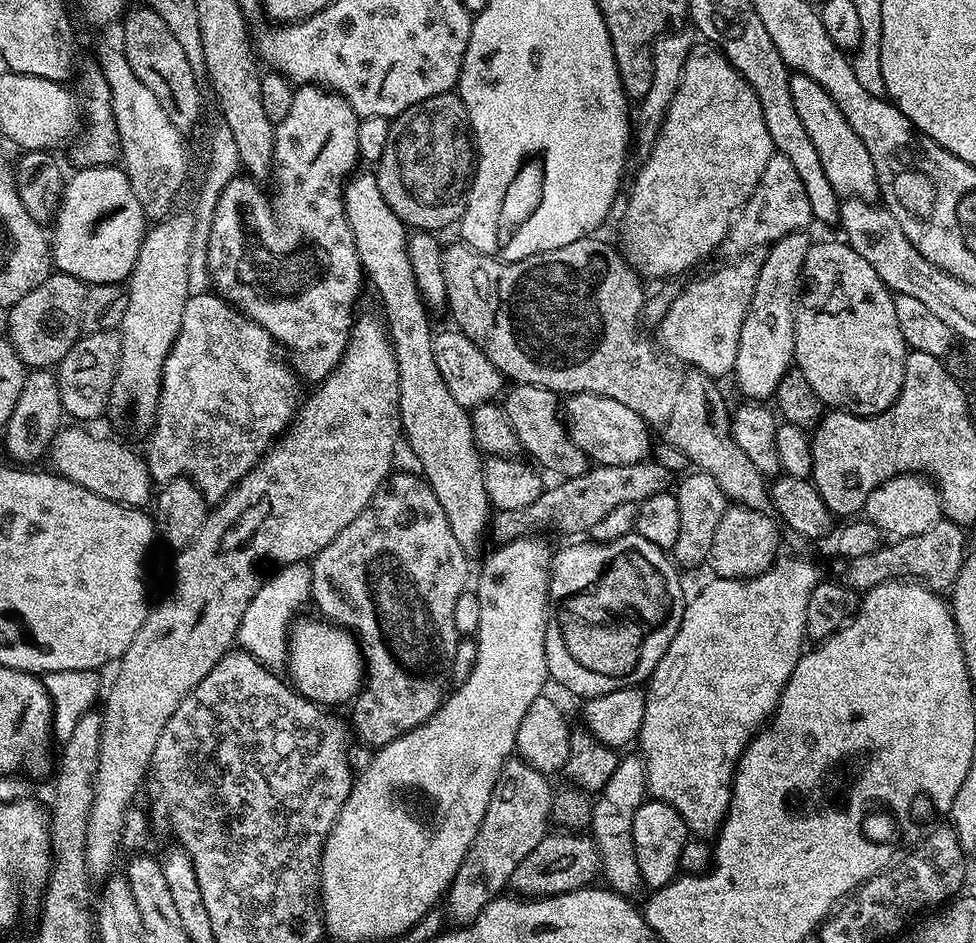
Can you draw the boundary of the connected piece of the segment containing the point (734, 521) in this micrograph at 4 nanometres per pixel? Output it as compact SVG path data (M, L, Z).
M729 506L722 514L722 522L718 522L718 530L714 530L714 542L708 551L707 567L712 567L716 571L713 573L721 580L751 580L761 576L778 559L776 547L780 544L779 531L781 529L777 521L767 511Z

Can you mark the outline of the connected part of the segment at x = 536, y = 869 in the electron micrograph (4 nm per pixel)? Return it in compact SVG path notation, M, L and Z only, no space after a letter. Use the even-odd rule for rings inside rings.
M556 830L545 834L542 842L538 842L538 846L534 846L534 850L530 850L530 854L522 858L522 862L518 862L510 888L513 893L524 898L557 896L589 887L600 871L600 854L591 835Z

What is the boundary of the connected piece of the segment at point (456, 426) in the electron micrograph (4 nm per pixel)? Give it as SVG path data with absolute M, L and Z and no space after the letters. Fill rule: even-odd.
M360 170L349 176L344 185L343 197L344 214L354 237L354 246L358 250L360 267L366 273L367 283L376 287L376 292L384 303L382 316L386 321L388 339L392 341L392 349L398 362L398 406L403 439L408 441L410 450L414 450L414 454L418 454L422 461L422 475L432 487L434 498L442 502L442 510L446 510L446 518L450 522L454 538L458 538L458 546L462 546L465 553L472 554L479 546L480 539L486 536L486 529L490 524L490 505L486 486L482 482L484 460L475 444L469 409L454 400L438 372L431 353L434 328L428 321L429 309L420 299L420 292L416 289L414 270L410 270L407 250L409 229L400 221L398 214L394 214L394 210L386 206L386 198L382 198L382 190L378 190L375 171Z

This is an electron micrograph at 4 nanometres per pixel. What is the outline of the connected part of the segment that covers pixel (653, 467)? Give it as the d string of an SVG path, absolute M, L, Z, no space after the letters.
M652 458L630 466L601 464L589 467L588 471L583 472L581 476L575 476L569 480L561 479L557 483L560 484L557 488L545 487L540 496L534 498L534 502L530 502L530 506L522 506L522 510L518 510L520 520L514 532L514 540L519 536L543 533L545 531L543 528L553 528L556 532L565 532L566 535L572 536L568 538L579 537L576 536L579 532L591 533L592 527L609 510L614 510L614 506L627 504L639 506L646 498L665 491L673 480L673 473L668 472L666 466L662 466Z

